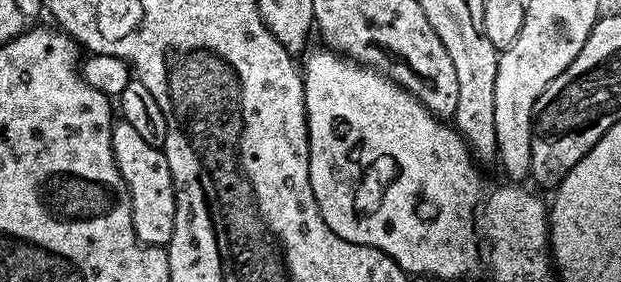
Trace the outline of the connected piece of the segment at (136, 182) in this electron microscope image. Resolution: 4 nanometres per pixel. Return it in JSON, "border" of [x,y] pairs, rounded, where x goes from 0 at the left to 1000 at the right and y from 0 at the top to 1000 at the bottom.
{"border":[[[195,422],[182,447],[182,546],[188,599],[208,667],[217,833],[233,869],[271,872],[282,819],[282,663],[264,525],[237,507],[237,493],[229,493],[211,436]]]}

